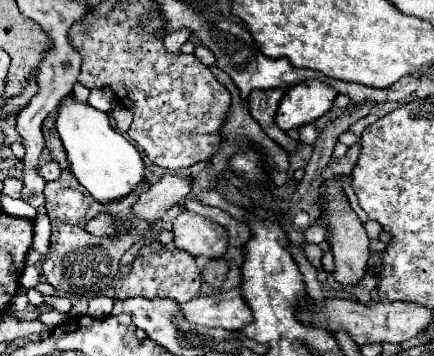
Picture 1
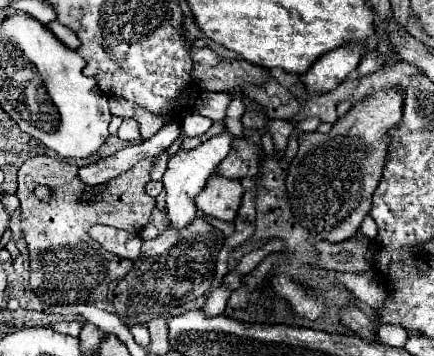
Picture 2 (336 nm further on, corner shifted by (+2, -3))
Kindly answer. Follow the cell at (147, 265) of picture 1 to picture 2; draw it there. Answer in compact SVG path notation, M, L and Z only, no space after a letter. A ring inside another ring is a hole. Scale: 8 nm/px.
M94 225L90 229L90 237L96 239L104 249L108 249L124 259L136 261L140 257L142 239L136 233L128 233L128 231L106 227L106 225Z

